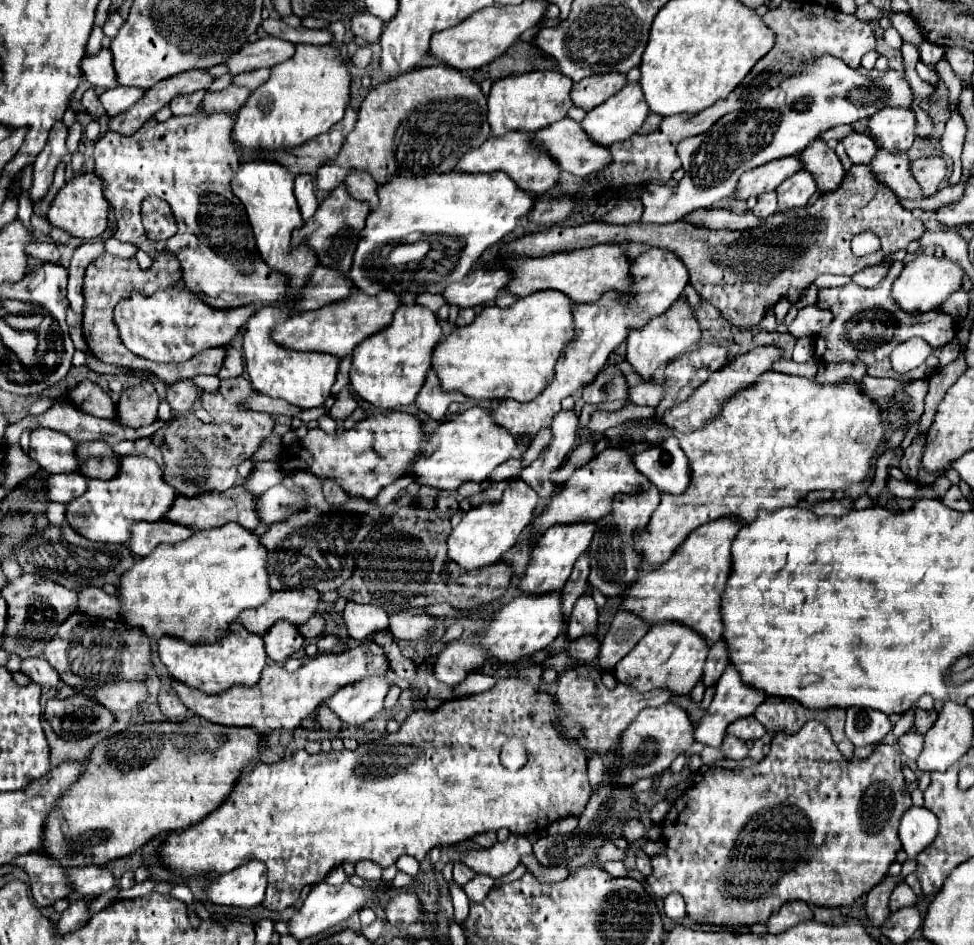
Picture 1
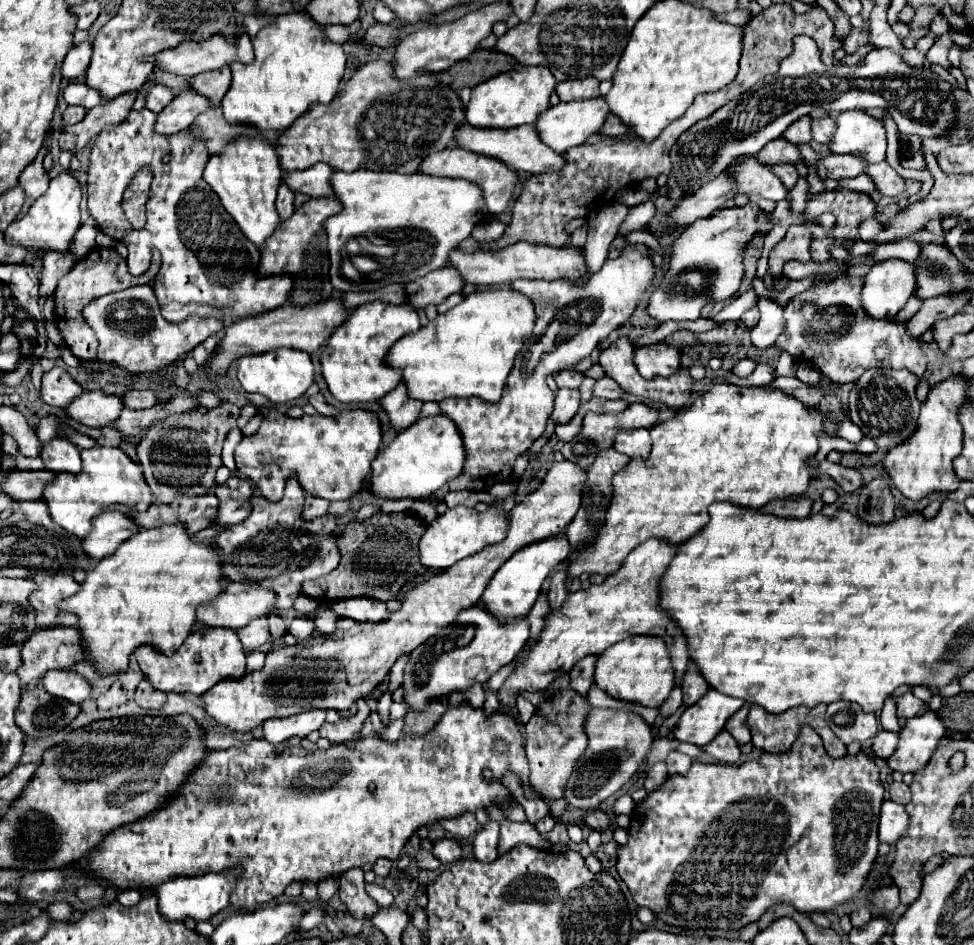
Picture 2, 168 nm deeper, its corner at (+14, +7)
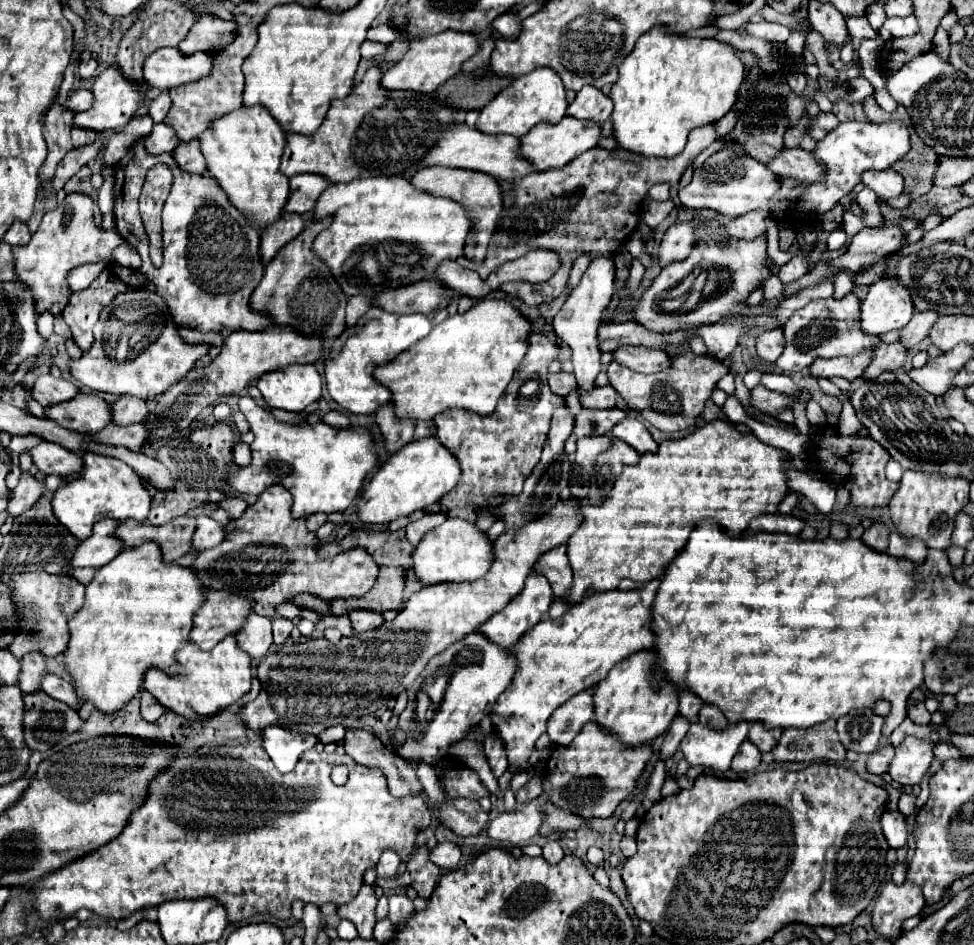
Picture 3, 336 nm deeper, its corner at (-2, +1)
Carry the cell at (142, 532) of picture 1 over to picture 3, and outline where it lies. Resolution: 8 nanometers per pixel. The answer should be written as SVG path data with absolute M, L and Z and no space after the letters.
M102 518L96 520L92 526L92 534L82 540L78 544L78 548L72 554L70 566L72 568L98 568L108 564L112 558L116 558L124 546L120 546L120 542L116 542L116 538L112 538L112 530L116 530L114 520L110 518Z

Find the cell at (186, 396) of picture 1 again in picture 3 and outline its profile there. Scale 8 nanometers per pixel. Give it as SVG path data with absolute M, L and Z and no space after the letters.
M118 396L116 402L110 406L112 422L118 426L128 426L134 422L144 422L148 416L148 404L140 398L132 396Z

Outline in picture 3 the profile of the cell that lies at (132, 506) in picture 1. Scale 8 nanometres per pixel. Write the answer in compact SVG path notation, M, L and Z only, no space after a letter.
M84 452L82 460L84 472L80 476L66 480L54 492L52 498L54 516L62 526L70 530L72 536L76 536L78 540L88 538L88 534L92 532L92 522L96 522L96 518L112 518L112 520L132 518L136 522L142 522L148 516L152 498L144 488L142 480L126 462L96 452Z

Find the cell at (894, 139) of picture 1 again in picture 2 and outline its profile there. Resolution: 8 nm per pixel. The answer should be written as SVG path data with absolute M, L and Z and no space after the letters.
M848 110L836 118L836 132L830 142L836 154L860 154L868 162L886 158L886 128L884 120L866 114L864 110Z

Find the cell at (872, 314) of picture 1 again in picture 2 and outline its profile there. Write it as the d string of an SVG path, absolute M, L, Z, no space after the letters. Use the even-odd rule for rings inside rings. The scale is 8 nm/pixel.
M844 276L844 278L820 278L816 280L806 292L802 292L800 296L792 298L786 306L784 318L786 318L786 330L784 334L780 334L780 338L776 340L776 346L780 350L786 350L790 356L808 362L812 366L816 366L820 372L824 372L830 380L838 382L838 384L850 384L856 382L866 370L870 368L908 368L912 372L916 372L918 376L922 376L926 372L926 356L922 350L922 340L918 336L908 334L908 320L898 322L898 320L878 320L872 318L864 308L862 308L862 288L864 288L864 276ZM878 342L886 342L892 348L892 354L888 360L878 362L874 356L874 348Z

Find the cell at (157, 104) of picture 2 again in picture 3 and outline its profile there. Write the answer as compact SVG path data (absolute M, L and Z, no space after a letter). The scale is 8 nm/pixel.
M162 92L160 96L156 96L152 102L150 102L150 108L148 108L148 116L154 120L154 122L162 122L170 110L172 102L170 102L170 96L166 92Z

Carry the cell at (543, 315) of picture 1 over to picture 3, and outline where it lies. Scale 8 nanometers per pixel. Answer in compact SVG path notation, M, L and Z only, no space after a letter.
M484 298L468 312L450 316L442 324L434 326L428 338L422 338L416 342L416 346L410 346L404 354L400 354L400 358L378 366L372 376L378 384L384 384L390 390L390 402L394 404L394 414L400 420L432 420L440 410L446 408L462 408L480 416L488 416L494 412L498 398L512 380L516 364L520 364L526 354L528 336L530 320L520 316L510 302Z

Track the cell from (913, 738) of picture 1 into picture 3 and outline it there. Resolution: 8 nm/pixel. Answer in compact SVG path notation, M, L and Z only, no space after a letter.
M882 746L882 748L878 748L874 754L868 756L866 770L872 772L872 774L884 774L888 770L892 754L894 754L894 746Z

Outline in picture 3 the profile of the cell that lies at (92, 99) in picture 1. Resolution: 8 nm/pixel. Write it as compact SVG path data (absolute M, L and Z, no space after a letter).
M72 130L72 144L74 144L74 148L86 146L86 144L90 144L94 140L96 140L96 134L92 134L90 130Z

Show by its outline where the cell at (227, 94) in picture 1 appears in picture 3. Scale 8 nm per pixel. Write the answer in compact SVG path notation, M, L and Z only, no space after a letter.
M164 122L154 124L154 130L150 136L146 136L144 140L144 148L148 154L164 154L164 152L172 152L178 146L176 136L172 134L172 126L164 126Z

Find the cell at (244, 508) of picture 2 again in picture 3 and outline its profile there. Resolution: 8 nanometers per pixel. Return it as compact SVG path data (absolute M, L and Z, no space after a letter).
M198 516L196 518L196 530L192 534L192 548L194 550L206 550L214 548L224 540L224 528L214 522L208 516Z

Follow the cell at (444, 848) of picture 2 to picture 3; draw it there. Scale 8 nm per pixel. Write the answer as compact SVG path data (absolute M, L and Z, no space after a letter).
M440 840L436 848L430 850L430 860L442 870L454 870L460 862L460 856L462 856L460 848L450 840Z

